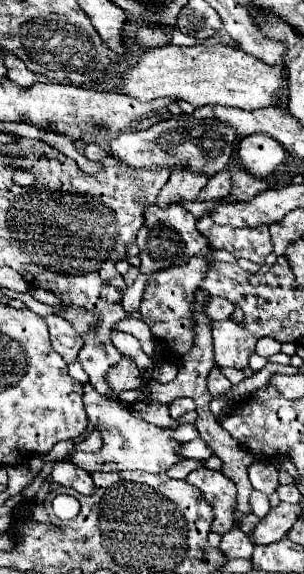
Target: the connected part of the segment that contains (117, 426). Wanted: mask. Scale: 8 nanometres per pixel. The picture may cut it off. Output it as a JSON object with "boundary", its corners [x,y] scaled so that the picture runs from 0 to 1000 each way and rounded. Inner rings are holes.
{"boundary":[[[276,667],[276,706],[296,737],[309,747],[336,758],[336,782],[316,789],[270,789],[243,786],[230,793],[230,803],[243,810],[263,810],[270,817],[309,824],[309,821],[414,821],[414,817],[461,817],[487,824],[526,824],[553,821],[566,810],[592,807],[605,796],[592,793],[592,768],[566,765],[566,747],[533,747],[500,737],[480,737],[474,730],[454,730],[428,709],[395,702],[388,695],[362,695],[349,688],[329,688],[309,681],[296,667]]]}

